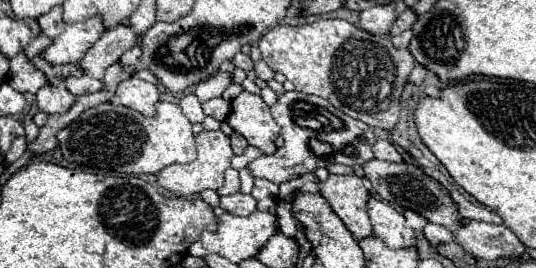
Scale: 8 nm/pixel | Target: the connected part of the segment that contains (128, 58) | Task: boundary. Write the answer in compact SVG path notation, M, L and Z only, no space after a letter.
M138 35L138 37L136 37L136 45L134 45L132 49L128 49L128 51L126 51L126 53L120 57L120 63L122 63L122 65L132 65L132 63L134 63L134 61L136 61L136 59L142 55L140 45L142 45L142 37Z

